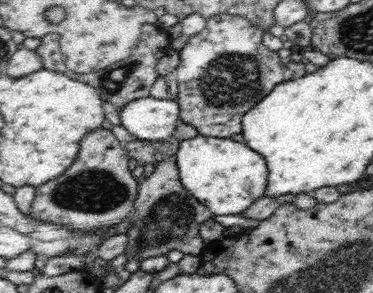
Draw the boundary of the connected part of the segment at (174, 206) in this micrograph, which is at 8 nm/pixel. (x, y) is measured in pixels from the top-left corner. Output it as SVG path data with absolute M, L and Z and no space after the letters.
M157 162L155 171L139 185L136 201L133 201L132 220L127 227L126 264L135 260L139 264L166 256L172 250L200 256L205 245L199 234L200 225L214 215L202 207L190 192L182 186L176 162Z

